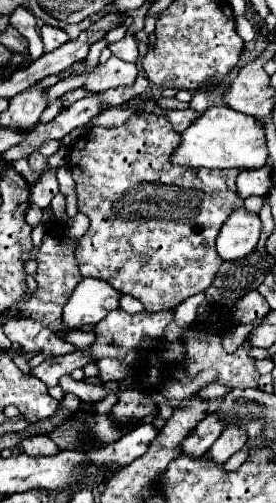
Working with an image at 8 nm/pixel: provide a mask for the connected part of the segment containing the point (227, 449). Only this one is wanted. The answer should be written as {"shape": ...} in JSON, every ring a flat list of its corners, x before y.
{"shape":[[230,427,226,429,218,439,216,443,210,447,206,459,218,463,218,465,224,465,236,451,240,451,240,447,244,445,244,433,242,431,236,431,236,427]]}

